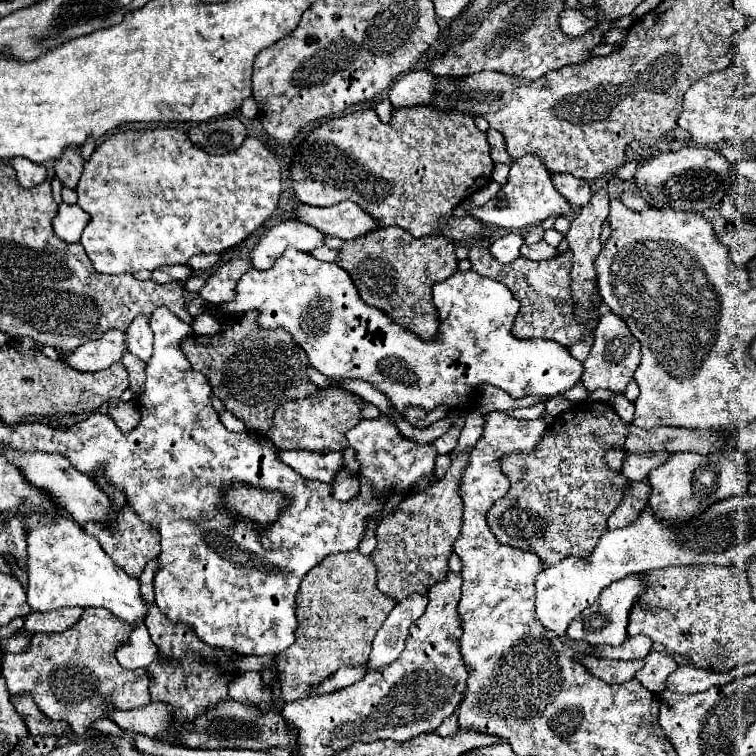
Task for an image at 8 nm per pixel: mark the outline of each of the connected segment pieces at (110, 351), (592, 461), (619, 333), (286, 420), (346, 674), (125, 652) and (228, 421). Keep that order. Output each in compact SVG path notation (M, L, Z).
M111 330L103 338L75 348L71 354L65 356L65 360L75 370L97 372L119 362L127 350L129 348L127 348L125 332Z
M585 400L575 404L565 414L559 414L547 428L541 444L531 454L505 456L501 468L509 476L511 488L487 512L487 524L497 540L521 550L537 552L545 566L553 566L567 556L589 556L599 542L599 536L607 532L607 518L623 502L627 486L633 484L623 476L623 472L613 472L605 460L609 450L625 452L623 444L627 440L627 430L629 424L617 416L611 404Z
M609 310L601 314L593 336L595 336L595 340L593 340L593 346L591 346L591 354L583 362L583 366L585 366L583 386L589 392L599 390L599 388L613 390L613 392L625 392L625 386L633 378L633 372L637 370L639 360L641 360L637 338L629 332L627 324Z
M325 388L305 400L293 400L277 408L273 426L267 438L279 450L313 450L313 452L341 452L347 446L345 432L359 424L359 396L349 394L341 388Z
M361 664L361 666L343 666L333 676L329 676L319 688L315 688L313 692L315 694L335 692L339 688L345 688L345 686L351 686L351 684L359 682L365 674L367 674L367 664Z
M137 624L129 642L117 650L117 660L123 668L147 668L151 662L163 660L163 656L159 656L159 648L155 648L147 626Z
M223 412L223 414L219 414L219 418L221 418L221 422L225 424L227 430L231 430L231 432L247 432L247 428L243 428L243 422L239 418L235 418L231 412Z

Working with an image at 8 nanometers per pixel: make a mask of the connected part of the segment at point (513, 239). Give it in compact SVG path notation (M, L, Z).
M507 234L499 240L495 240L489 248L491 256L499 262L499 264L511 264L513 260L517 260L519 256L519 246L523 244L523 238L519 234Z

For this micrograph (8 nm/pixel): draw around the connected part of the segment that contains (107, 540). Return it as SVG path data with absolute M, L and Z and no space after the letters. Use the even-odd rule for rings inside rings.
M125 506L121 512L119 512L119 520L111 526L103 526L103 524L85 524L83 526L85 532L89 536L95 536L101 544L101 548L107 552L107 556L111 556L111 560L123 568L129 576L137 578L145 564L151 560L151 558L157 558L159 556L159 532L151 526L147 526L131 506Z

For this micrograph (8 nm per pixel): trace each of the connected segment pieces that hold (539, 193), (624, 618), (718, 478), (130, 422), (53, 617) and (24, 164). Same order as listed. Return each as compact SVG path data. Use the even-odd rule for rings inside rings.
M531 154L519 158L511 164L507 184L483 208L473 208L469 202L463 202L463 206L467 208L469 214L479 218L481 222L485 222L489 226L499 226L499 228L503 226L509 230L525 230L529 226L539 226L547 218L567 216L569 220L573 220L577 216L575 208L567 200L563 200L563 196L557 192L553 180L551 180L551 174L547 172L547 166L537 156L531 156Z
M625 576L621 580L611 582L597 598L597 606L591 604L585 608L567 628L569 638L573 640L585 640L589 644L609 644L619 646L627 638L627 624L629 624L629 612L639 600L639 596L647 590L647 582L643 576Z
M741 450L715 452L707 456L701 456L695 452L673 454L671 460L667 460L663 466L655 468L649 474L651 496L647 500L647 506L653 508L655 518L665 522L667 526L685 524L701 516L711 504L723 498L745 494L749 486L745 468L747 468L747 458L745 458L745 452Z
M119 398L109 400L109 410L107 414L111 416L111 420L117 424L117 428L121 432L129 432L135 430L139 426L139 408L135 402L119 402Z
M57 608L55 612L31 612L25 618L29 632L65 632L79 622L85 608Z
M15 158L9 162L9 166L15 168L17 172L17 180L23 188L33 188L41 182L47 180L47 170L45 166L39 164L31 164L31 160L23 160L23 158Z

